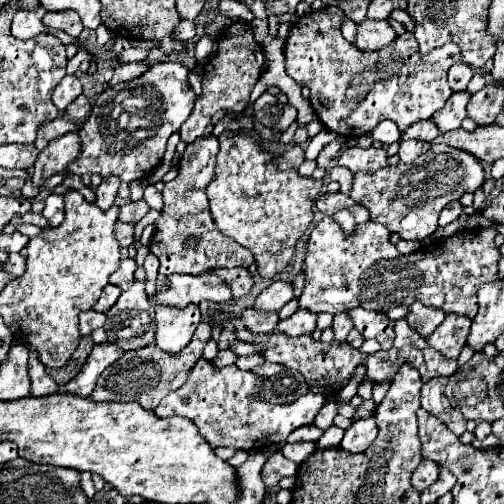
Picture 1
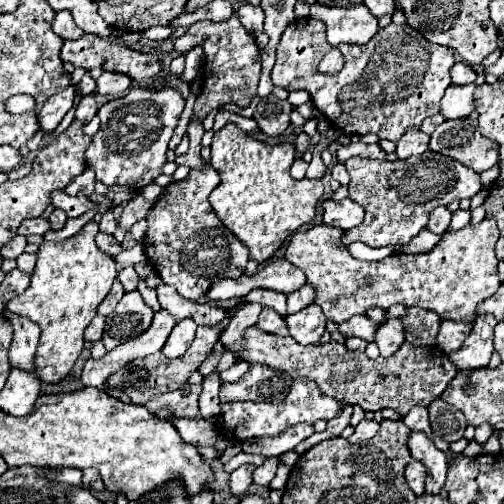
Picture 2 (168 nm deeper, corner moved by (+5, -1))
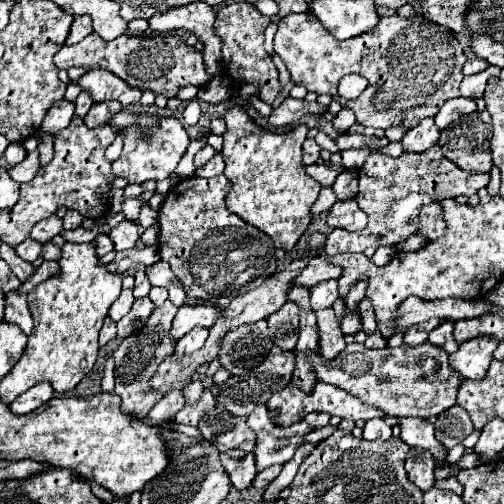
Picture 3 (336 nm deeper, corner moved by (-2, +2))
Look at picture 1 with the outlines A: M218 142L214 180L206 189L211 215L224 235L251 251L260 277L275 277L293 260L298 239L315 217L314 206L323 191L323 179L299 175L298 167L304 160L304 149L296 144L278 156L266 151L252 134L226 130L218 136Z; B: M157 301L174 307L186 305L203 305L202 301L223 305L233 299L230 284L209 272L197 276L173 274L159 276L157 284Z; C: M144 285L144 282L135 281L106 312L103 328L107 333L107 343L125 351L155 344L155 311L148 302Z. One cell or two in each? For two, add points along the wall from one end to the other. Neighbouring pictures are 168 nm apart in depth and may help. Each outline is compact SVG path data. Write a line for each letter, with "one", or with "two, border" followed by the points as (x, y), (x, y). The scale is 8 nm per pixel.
A: one
B: one
C: one

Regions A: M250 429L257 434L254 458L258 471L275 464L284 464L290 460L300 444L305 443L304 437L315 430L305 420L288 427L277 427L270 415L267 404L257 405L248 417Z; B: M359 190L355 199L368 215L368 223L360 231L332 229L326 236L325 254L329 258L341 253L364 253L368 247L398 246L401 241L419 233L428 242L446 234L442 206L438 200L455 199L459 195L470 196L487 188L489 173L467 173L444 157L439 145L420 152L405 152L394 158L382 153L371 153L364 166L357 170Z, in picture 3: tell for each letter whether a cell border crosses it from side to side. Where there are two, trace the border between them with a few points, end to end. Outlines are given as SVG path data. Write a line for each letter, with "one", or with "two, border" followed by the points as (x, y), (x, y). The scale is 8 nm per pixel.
A: one
B: two, border (436, 202), (426, 203), (419, 209), (418, 231)

